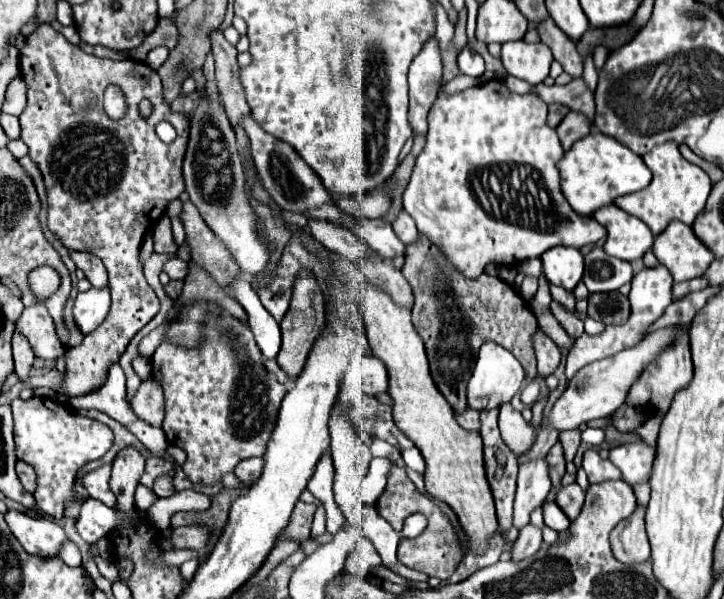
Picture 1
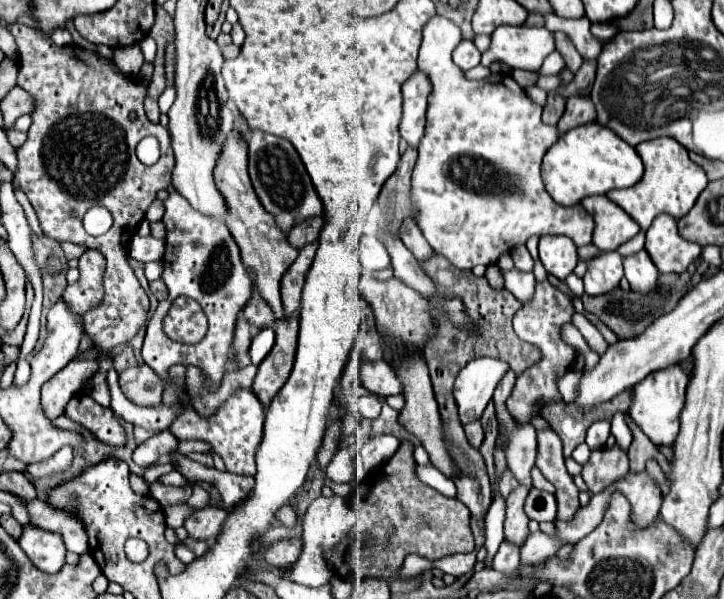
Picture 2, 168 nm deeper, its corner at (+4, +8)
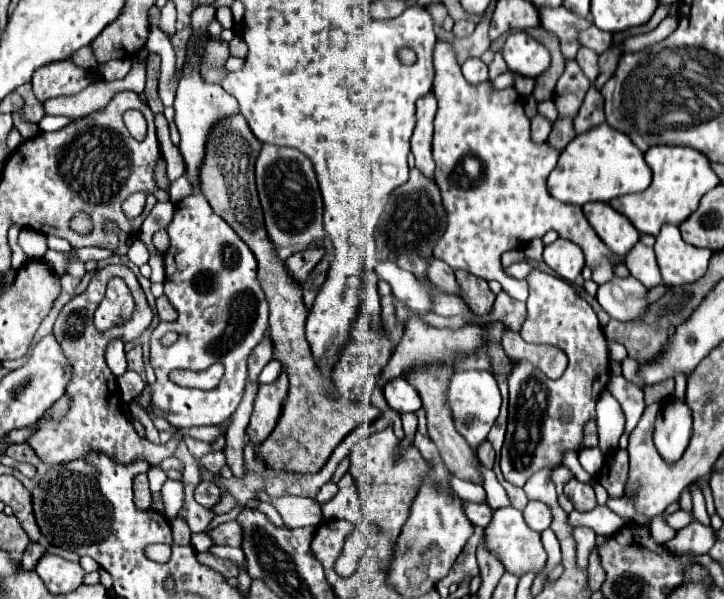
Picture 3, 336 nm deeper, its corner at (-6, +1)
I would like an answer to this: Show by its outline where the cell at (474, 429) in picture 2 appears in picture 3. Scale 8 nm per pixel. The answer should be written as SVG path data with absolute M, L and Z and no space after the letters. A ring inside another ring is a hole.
M489 440L481 442L481 446L479 446L477 454L479 454L479 460L481 460L487 468L491 468L491 466L493 466L493 462L495 462L495 450L493 450L493 446L491 446L491 442L489 442Z

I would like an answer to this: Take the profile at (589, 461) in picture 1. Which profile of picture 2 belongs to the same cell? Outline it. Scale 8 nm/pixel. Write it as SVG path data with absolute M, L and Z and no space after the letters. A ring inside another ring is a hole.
M613 445L611 449L603 447L593 451L581 475L591 493L601 493L605 487L609 487L609 483L621 479L627 471L629 471L627 453L617 445Z

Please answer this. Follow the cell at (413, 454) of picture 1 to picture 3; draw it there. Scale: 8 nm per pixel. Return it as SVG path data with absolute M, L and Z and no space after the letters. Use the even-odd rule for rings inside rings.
M465 500L465 502L463 502L463 508L465 508L467 518L469 518L475 526L485 528L485 526L491 522L493 510L491 510L487 504L477 504L477 502L469 502L469 500Z

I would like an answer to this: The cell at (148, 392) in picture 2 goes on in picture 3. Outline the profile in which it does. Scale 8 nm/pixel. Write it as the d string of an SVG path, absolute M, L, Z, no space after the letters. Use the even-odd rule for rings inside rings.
M127 370L123 376L117 378L117 384L119 384L119 390L121 390L121 398L125 402L131 402L135 396L139 396L143 390L145 390L145 382L143 378L137 374L137 372L131 372Z

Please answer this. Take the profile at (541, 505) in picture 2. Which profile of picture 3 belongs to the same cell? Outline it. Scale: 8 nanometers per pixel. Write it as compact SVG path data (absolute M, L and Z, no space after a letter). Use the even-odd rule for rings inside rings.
M529 502L527 508L523 510L523 516L525 516L525 522L537 532L547 530L553 522L551 508L547 508L547 504L543 504L543 502Z

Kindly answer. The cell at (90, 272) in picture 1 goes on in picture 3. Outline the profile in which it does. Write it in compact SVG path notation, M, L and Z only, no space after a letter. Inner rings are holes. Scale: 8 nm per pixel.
M109 264L101 270L97 270L87 286L87 290L83 294L71 298L63 306L63 310L53 326L53 334L59 338L59 342L65 350L65 356L69 358L69 362L73 366L73 378L67 386L67 394L71 396L71 408L61 422L53 422L53 420L45 422L43 420L39 430L29 438L31 448L37 452L37 456L41 460L45 460L49 464L57 464L57 462L87 458L91 452L99 452L99 454L107 454L111 460L121 462L121 464L129 464L135 460L147 460L149 464L159 464L167 456L175 454L179 442L185 436L205 440L205 442L215 442L219 436L223 436L227 432L231 418L219 426L177 430L177 434L167 444L157 446L157 444L151 444L147 438L141 438L137 434L137 430L133 428L133 424L127 420L127 416L121 412L121 398L117 396L117 380L115 380L113 372L109 370L109 366L105 364L107 344L111 340L131 342L131 340L139 338L151 326L151 320L153 320L153 310L149 308L149 302L145 298L143 288L137 282L137 276L133 274L131 268L117 266L117 264ZM113 276L123 278L127 282L127 286L131 286L131 292L135 296L135 310L129 322L105 332L97 332L93 326L93 312L99 306L99 302L103 300L107 282Z

